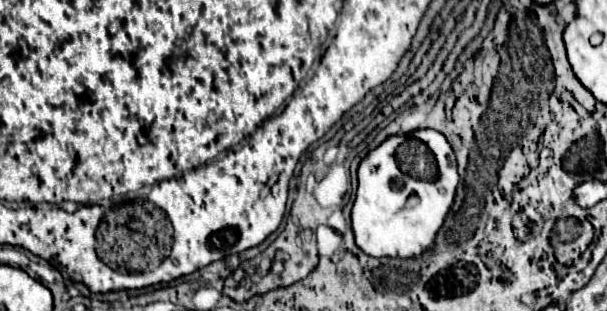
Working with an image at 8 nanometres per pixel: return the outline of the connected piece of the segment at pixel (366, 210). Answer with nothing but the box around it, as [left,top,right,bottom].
[351,129,457,257]

